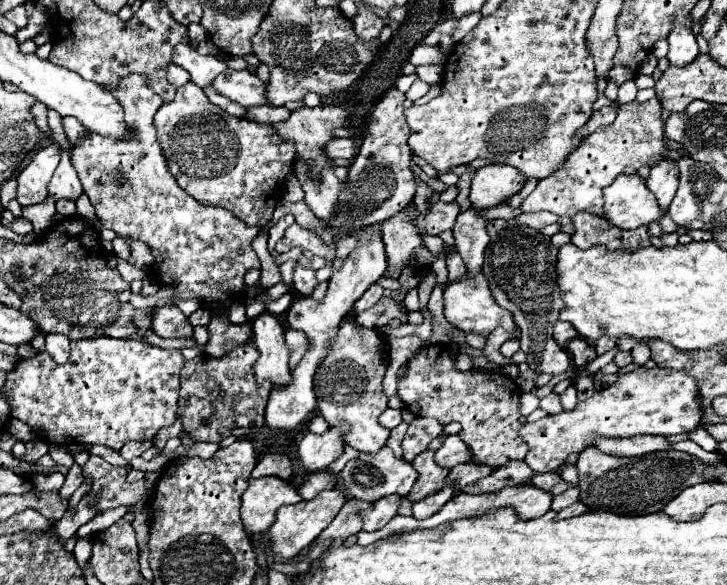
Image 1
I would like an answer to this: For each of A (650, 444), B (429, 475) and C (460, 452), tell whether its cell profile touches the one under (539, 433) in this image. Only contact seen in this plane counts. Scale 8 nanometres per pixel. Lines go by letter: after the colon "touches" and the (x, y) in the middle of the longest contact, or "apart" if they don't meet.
A: touches (626, 436)
B: apart
C: apart

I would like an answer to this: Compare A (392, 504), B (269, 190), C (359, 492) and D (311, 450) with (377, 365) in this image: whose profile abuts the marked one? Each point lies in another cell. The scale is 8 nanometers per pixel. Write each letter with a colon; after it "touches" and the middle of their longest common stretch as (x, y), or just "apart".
A: apart
B: apart
C: touches (372, 452)
D: touches (345, 432)

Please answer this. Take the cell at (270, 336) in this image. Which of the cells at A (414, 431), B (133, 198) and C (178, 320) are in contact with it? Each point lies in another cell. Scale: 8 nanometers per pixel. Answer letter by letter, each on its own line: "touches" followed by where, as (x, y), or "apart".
A: apart
B: touches (251, 331)
C: apart

